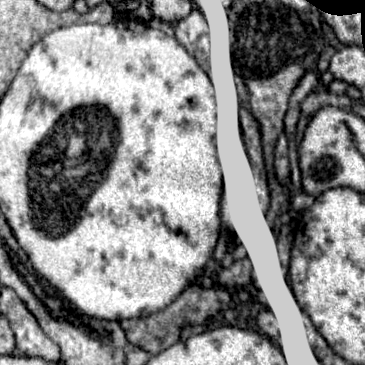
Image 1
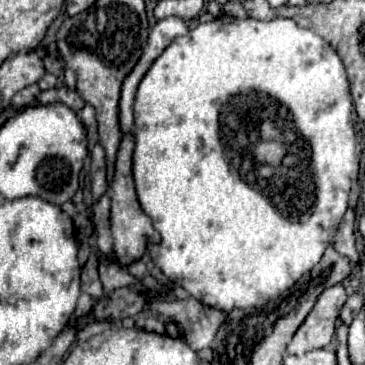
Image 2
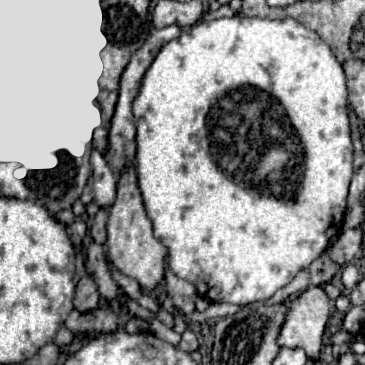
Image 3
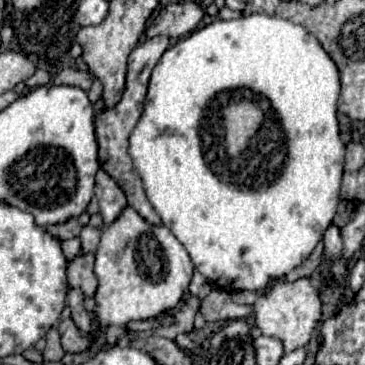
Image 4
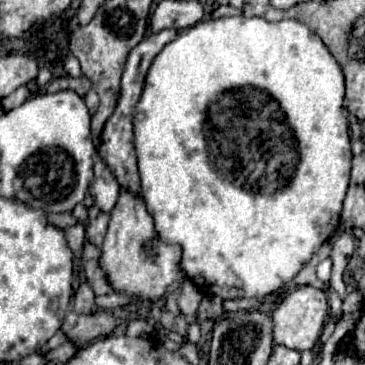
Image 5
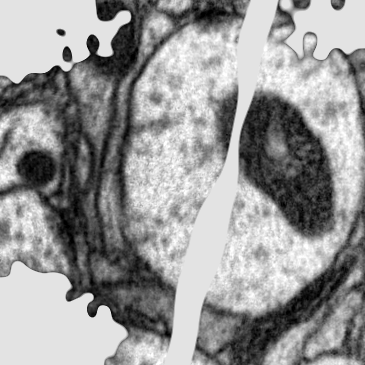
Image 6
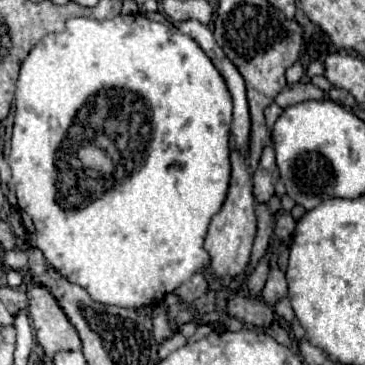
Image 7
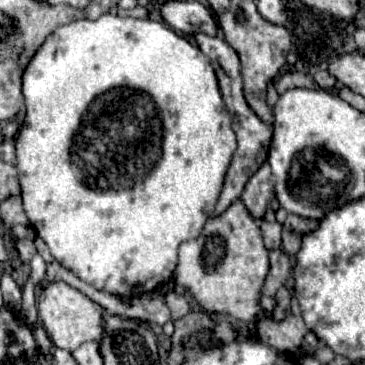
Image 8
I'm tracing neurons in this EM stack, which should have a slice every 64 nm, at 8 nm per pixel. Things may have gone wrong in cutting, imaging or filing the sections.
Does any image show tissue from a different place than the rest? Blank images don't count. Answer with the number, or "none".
none

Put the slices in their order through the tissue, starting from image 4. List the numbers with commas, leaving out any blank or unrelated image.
4, 8, 5, 3, 7, 2, 6, 1

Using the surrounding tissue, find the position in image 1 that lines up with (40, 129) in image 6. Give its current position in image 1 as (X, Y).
(322, 130)

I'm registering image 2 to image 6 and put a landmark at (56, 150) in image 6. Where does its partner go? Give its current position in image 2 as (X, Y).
(73, 156)

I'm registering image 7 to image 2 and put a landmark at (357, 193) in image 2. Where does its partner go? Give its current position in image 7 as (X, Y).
(7, 193)

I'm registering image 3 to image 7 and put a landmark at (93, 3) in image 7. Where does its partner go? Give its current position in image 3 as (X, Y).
(271, 3)

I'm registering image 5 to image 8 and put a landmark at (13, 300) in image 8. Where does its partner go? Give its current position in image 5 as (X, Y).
(351, 300)

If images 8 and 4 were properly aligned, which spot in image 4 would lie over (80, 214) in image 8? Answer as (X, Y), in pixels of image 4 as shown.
(284, 214)

